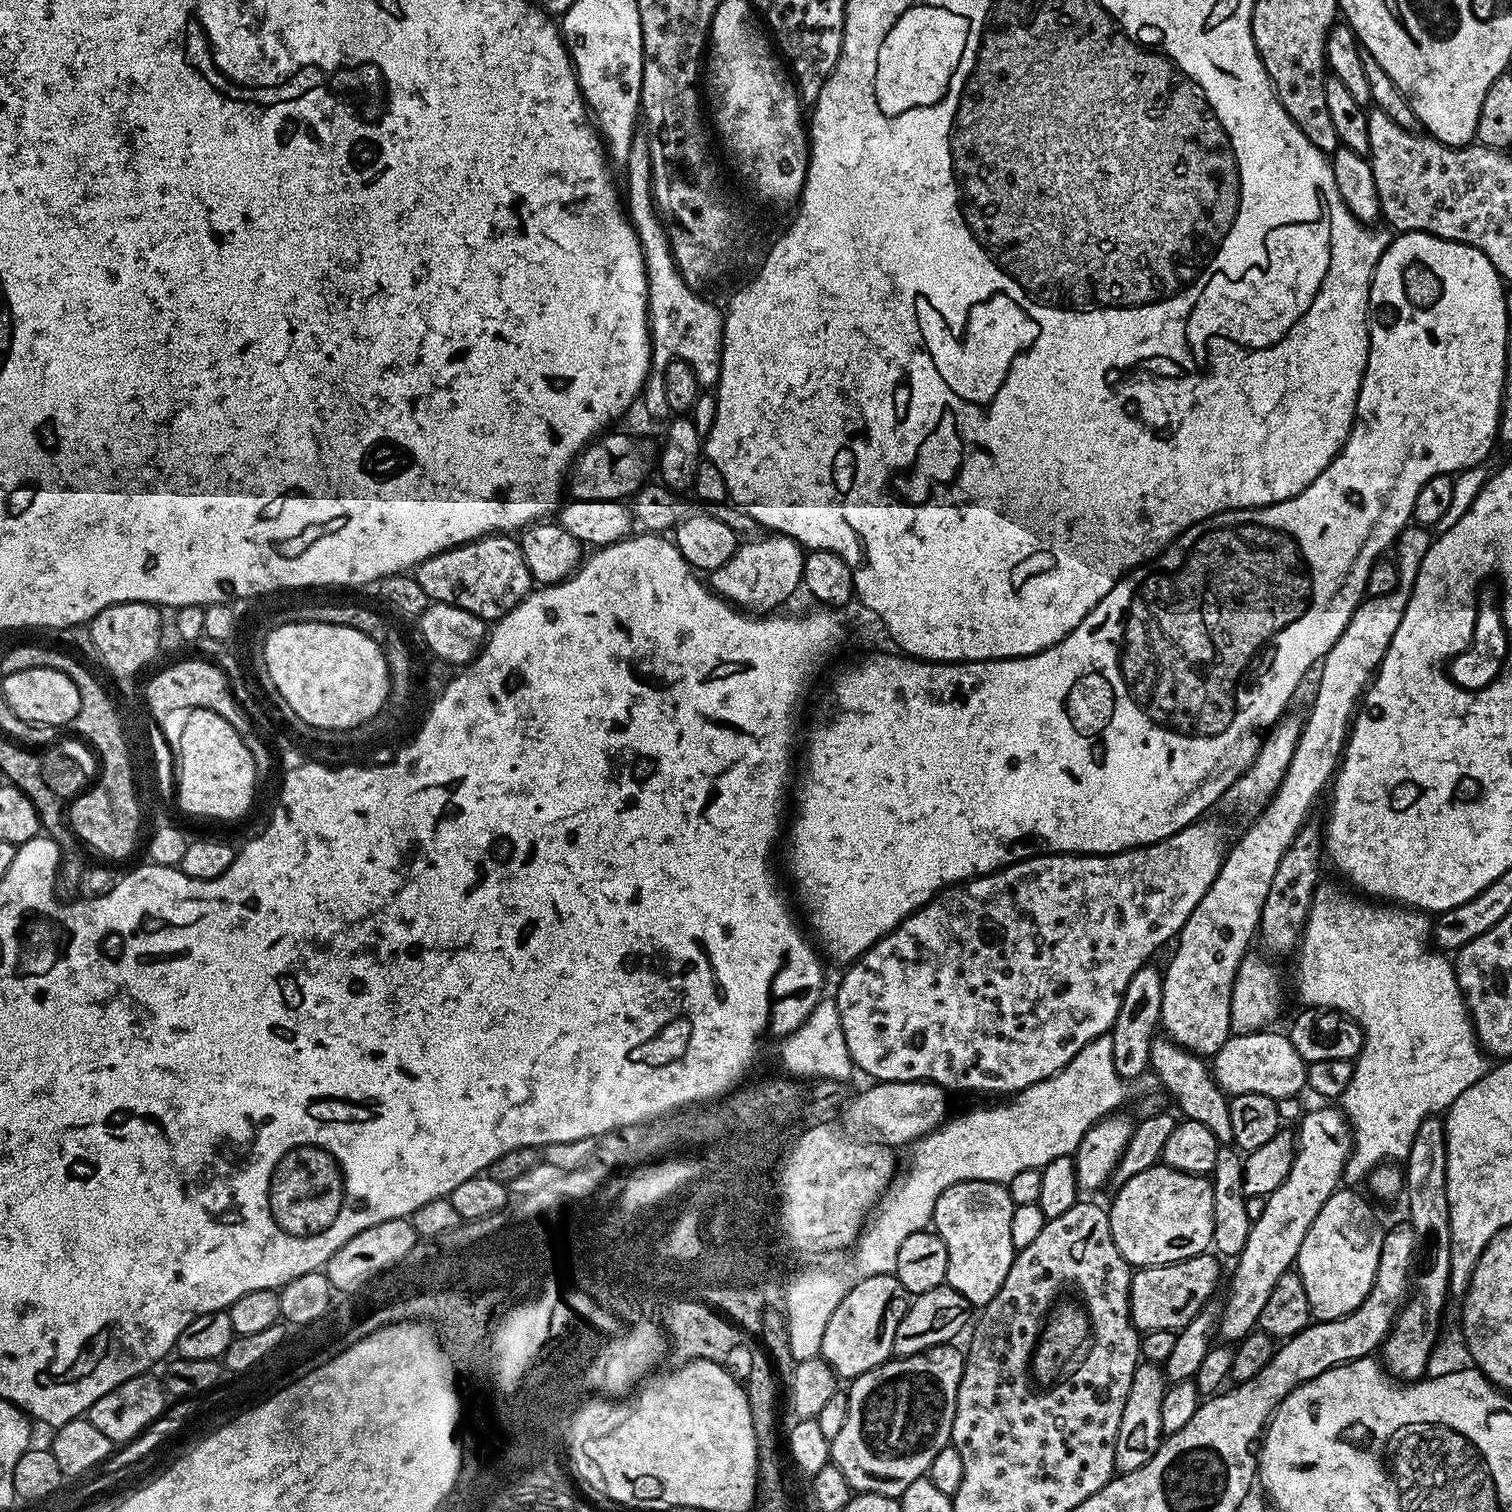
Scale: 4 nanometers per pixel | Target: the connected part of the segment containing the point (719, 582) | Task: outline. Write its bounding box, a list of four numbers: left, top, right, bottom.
[706,534,805,614]

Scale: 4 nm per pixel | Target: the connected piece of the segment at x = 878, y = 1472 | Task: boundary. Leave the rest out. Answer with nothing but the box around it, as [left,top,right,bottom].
[830,1343,965,1498]

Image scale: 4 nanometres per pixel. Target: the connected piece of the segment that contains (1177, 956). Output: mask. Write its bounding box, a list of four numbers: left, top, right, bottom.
[1160,522,1434,1058]

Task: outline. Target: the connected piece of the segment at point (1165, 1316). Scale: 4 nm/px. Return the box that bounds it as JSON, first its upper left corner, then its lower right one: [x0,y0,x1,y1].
[1128,1254,1220,1334]

